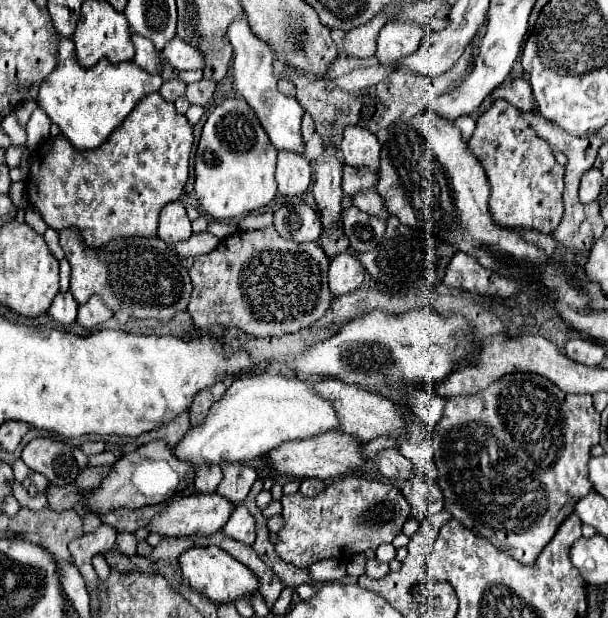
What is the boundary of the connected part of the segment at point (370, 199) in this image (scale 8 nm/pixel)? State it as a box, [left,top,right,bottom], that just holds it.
[354,189,384,215]

